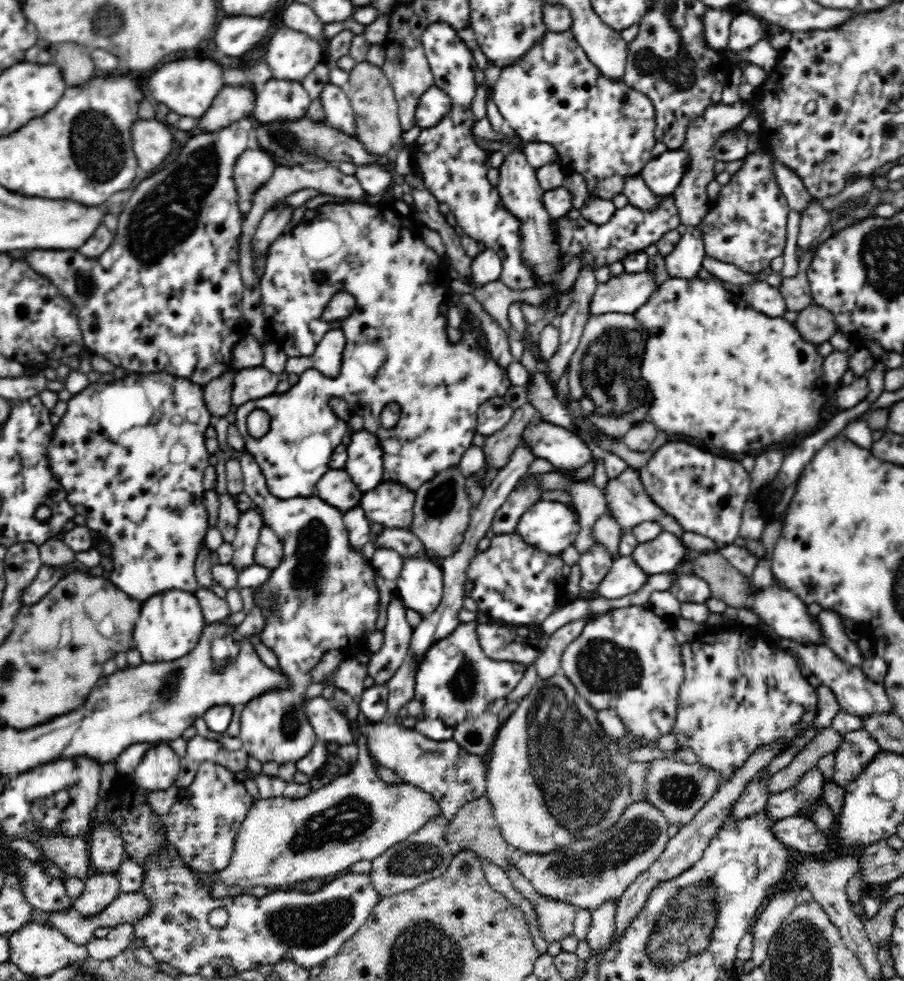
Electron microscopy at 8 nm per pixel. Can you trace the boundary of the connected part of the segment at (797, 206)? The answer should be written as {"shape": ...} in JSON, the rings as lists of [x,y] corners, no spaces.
{"shape":[[[770,154],[770,157],[774,162],[774,170],[776,170],[776,181],[787,199],[790,210],[802,216],[802,212],[806,212],[812,206],[813,197],[808,193],[800,178],[790,172],[786,166],[779,164],[774,155]]]}

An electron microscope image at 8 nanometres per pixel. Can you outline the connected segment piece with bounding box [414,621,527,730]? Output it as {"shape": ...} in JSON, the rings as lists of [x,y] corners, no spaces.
{"shape":[[[477,621],[463,623],[450,636],[430,648],[415,675],[415,697],[424,707],[425,719],[440,720],[454,730],[470,716],[481,716],[496,702],[506,699],[522,680],[527,668],[511,661],[488,659],[476,637]]]}

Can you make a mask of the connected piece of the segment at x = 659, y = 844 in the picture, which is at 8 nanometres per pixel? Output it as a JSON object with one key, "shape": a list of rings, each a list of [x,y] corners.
{"shape":[[[630,803],[618,822],[592,838],[576,838],[562,848],[544,854],[520,853],[515,867],[542,896],[572,904],[579,909],[594,910],[608,901],[618,902],[629,884],[654,864],[668,838],[666,817],[652,804]]]}

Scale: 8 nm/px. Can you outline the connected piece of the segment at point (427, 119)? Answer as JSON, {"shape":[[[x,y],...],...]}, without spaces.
{"shape":[[[436,85],[431,86],[421,97],[415,110],[415,123],[422,129],[438,124],[450,114],[453,102],[450,94]]]}

